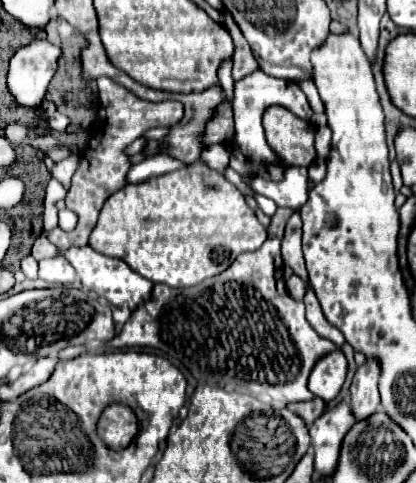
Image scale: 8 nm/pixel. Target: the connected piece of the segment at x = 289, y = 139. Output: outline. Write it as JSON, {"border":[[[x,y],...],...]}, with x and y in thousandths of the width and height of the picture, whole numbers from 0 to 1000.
{"border":[[[649,219],[635,236],[635,273],[639,294],[663,311],[668,331],[683,348],[697,344],[745,344],[760,327],[755,315],[755,277],[745,253],[712,244],[697,228],[678,219]]]}

